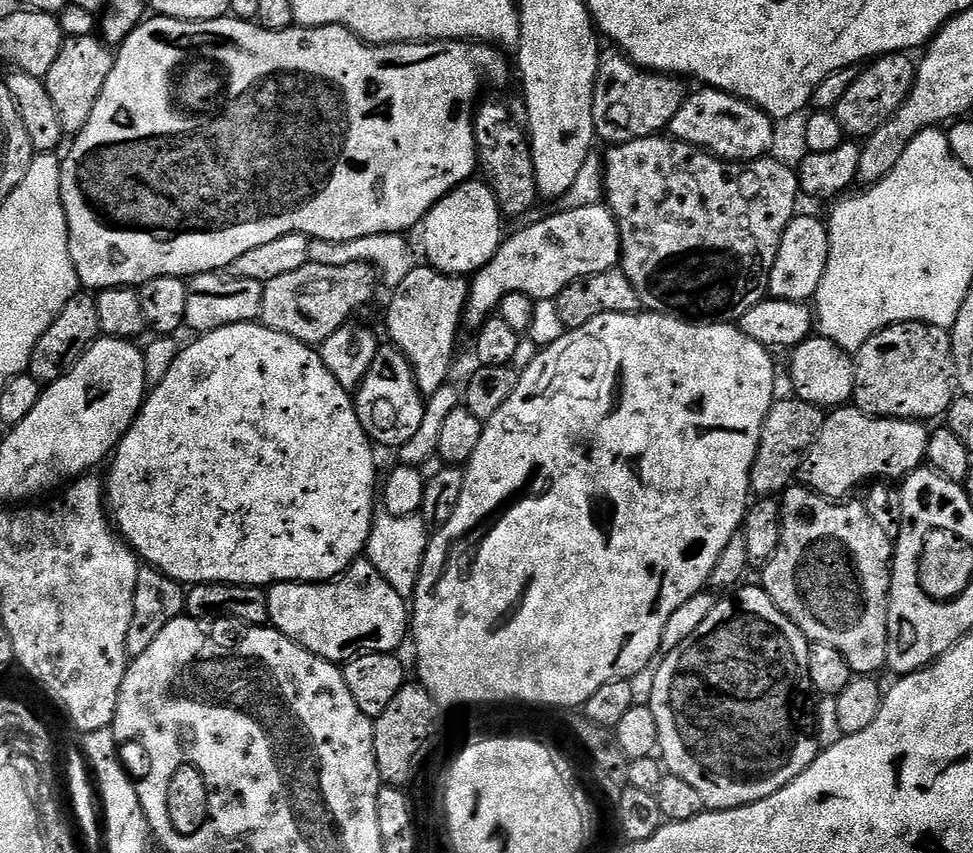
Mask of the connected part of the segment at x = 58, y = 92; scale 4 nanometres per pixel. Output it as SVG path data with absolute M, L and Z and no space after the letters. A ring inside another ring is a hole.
M99 35L65 39L54 66L50 66L50 70L42 78L54 101L54 110L58 110L58 118L65 133L81 132L86 122L90 122L90 110L94 110L94 102L98 102L102 94L106 78L110 78L113 59L113 49Z

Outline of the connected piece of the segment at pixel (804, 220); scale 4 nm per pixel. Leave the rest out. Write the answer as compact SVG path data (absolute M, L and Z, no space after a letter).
M803 214L793 216L790 226L786 226L782 234L782 242L778 246L778 258L774 258L774 266L770 270L768 296L774 300L811 301L822 282L822 274L826 274L827 261L827 223L823 219L815 220L814 217Z

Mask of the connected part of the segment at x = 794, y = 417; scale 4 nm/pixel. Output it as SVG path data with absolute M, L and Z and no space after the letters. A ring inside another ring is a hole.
M780 398L773 403L764 419L762 438L758 442L758 454L750 470L752 492L757 497L779 497L784 489L797 479L805 453L823 430L825 417L825 409L814 406L810 402L802 402L795 398L789 400Z

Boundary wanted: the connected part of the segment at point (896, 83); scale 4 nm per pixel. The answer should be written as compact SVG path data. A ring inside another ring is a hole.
M889 54L873 59L863 69L865 72L861 71L857 75L846 94L842 94L842 102L838 102L834 111L849 137L867 138L874 130L878 130L878 126L882 126L882 122L896 113L898 106L902 106L916 80L916 64L908 59L904 54Z

